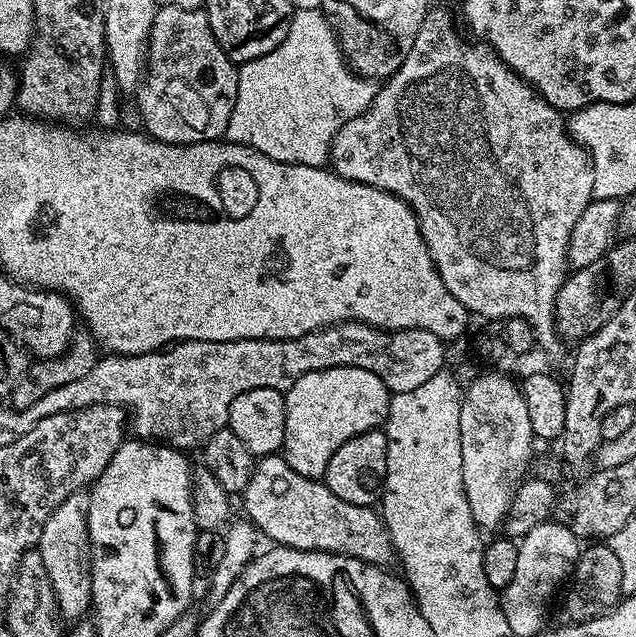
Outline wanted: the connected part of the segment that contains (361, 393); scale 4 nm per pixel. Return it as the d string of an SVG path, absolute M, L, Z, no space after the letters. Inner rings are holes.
M342 366L330 370L314 370L310 374L302 374L294 386L284 393L286 402L286 438L282 455L284 461L298 474L311 480L320 480L326 466L330 466L330 458L334 458L334 450L342 446L351 436L379 429L385 423L388 414L390 393L388 387L378 378L378 374L370 374L370 370L358 370L354 366Z

